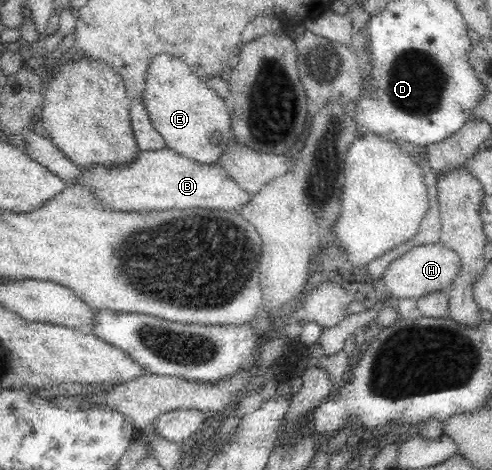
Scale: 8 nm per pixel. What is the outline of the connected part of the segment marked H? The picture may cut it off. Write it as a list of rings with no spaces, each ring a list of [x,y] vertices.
[[[441,242],[413,248],[391,263],[383,279],[387,291],[399,299],[418,299],[427,294],[449,292],[462,270],[461,258]]]

